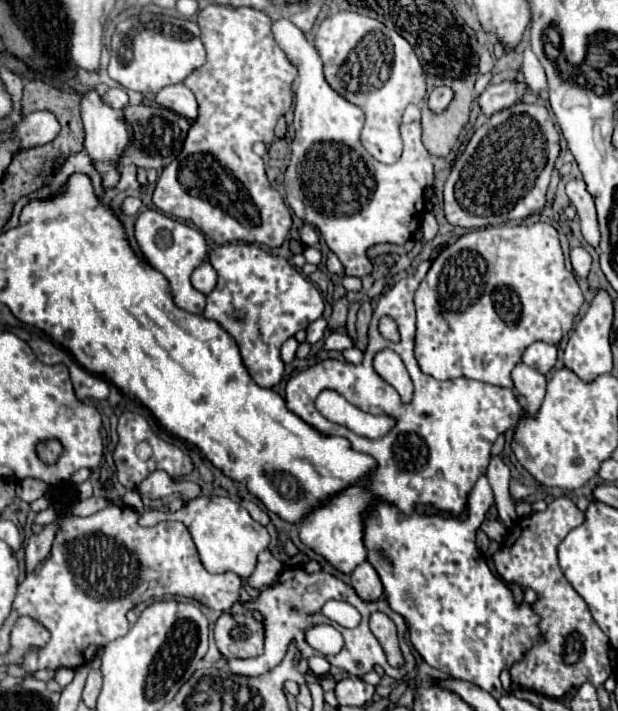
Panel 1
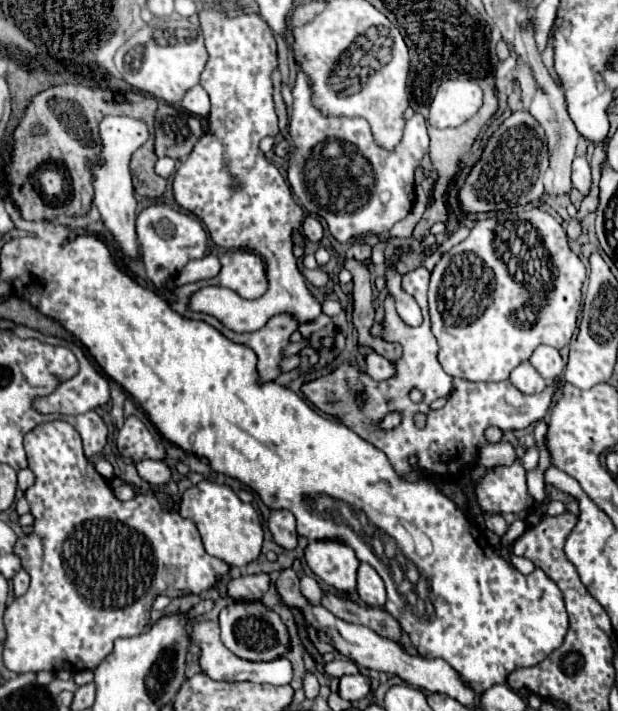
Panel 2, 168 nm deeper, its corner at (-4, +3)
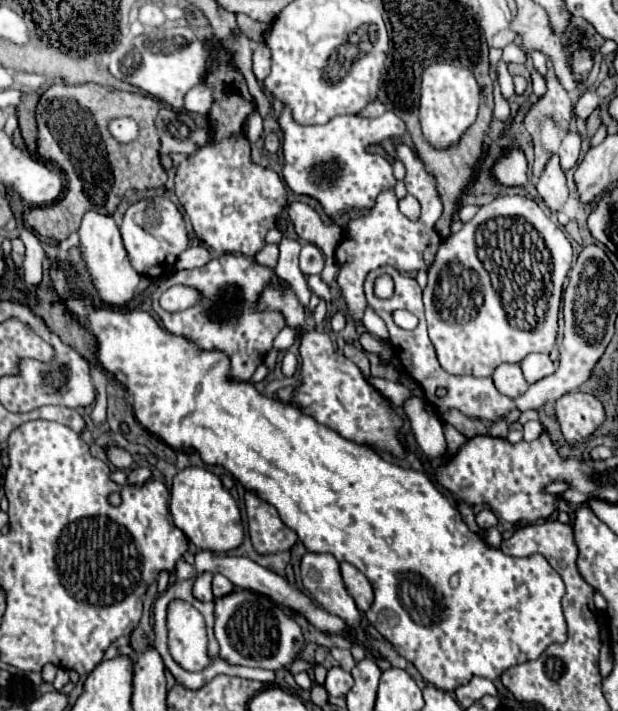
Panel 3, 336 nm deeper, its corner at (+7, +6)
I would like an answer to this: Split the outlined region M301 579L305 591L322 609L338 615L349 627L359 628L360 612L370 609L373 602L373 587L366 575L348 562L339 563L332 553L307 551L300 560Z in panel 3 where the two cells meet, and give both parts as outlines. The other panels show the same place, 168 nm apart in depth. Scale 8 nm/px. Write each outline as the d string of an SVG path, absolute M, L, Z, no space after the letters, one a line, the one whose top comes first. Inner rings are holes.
M307 551L300 560L300 571L301 582L313 601L357 630L361 614L345 589L336 557L332 553Z
M348 562L340 563L342 580L359 612L366 612L373 602L373 587L366 575Z

